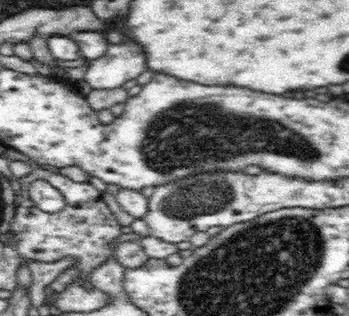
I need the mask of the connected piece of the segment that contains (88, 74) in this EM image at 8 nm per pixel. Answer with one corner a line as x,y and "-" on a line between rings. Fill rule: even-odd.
108,45
104,54
89,62
83,80
93,89
120,88
144,70
144,56
134,46

